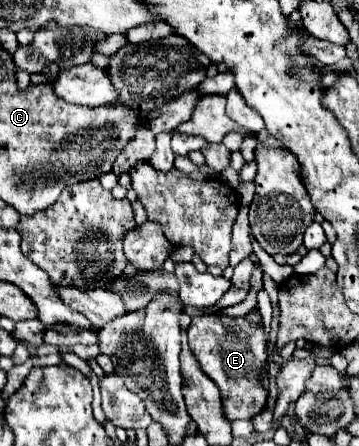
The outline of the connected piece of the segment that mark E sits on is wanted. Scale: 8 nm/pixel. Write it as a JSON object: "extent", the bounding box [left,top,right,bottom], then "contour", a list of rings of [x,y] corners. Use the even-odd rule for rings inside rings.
{"extent":[188,310,268,422],"contour":[[[222,310],[192,318],[188,344],[206,376],[214,380],[222,394],[222,412],[232,422],[236,418],[254,418],[266,406],[268,390],[262,384],[266,364],[264,322],[250,322],[248,316],[228,316]]]}

